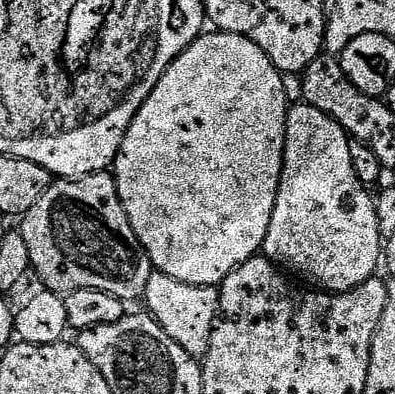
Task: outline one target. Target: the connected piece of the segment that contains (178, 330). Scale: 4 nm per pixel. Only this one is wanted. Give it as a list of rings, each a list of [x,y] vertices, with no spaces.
[[[158,272],[152,273],[145,295],[146,309],[159,327],[168,334],[185,352],[197,359],[206,355],[211,334],[214,332],[219,312],[219,286],[190,286],[173,280]]]

